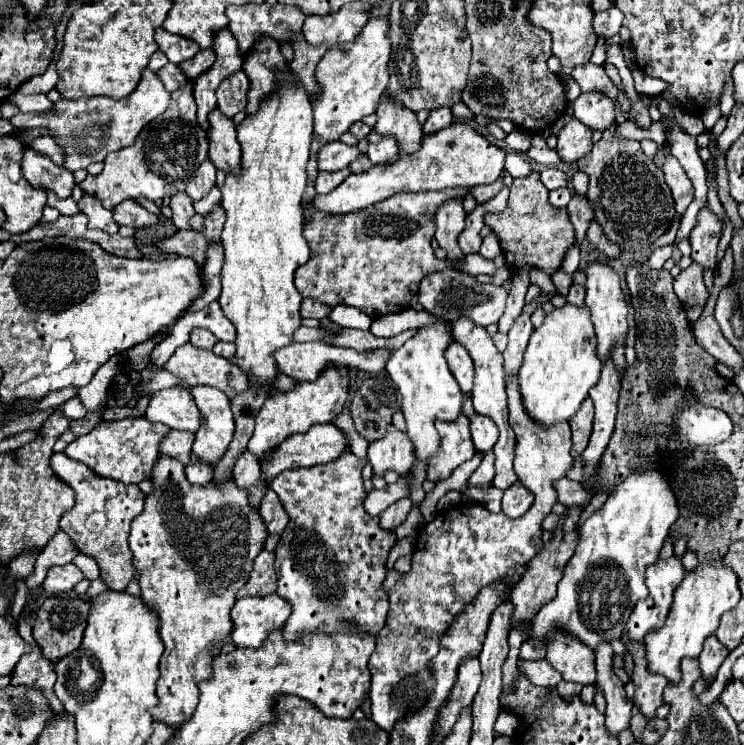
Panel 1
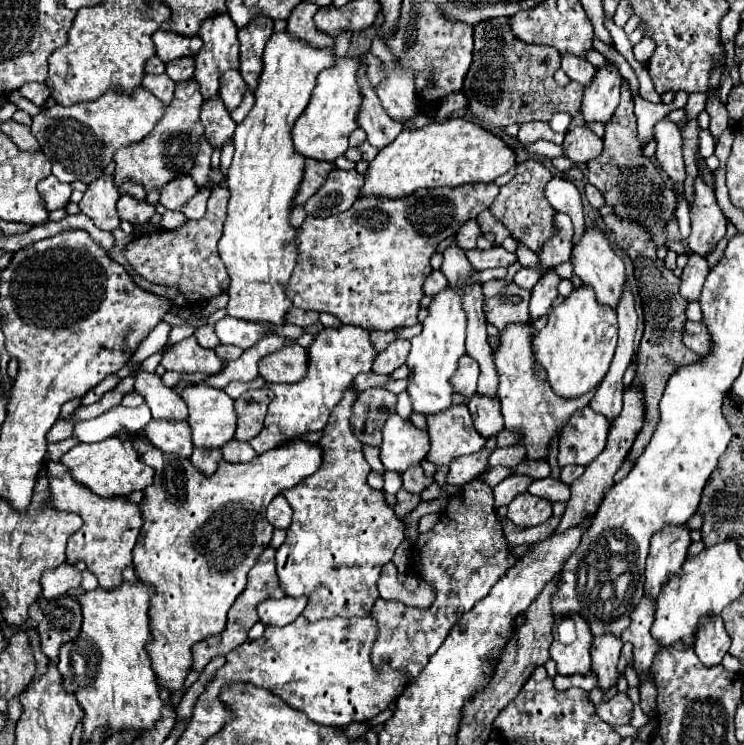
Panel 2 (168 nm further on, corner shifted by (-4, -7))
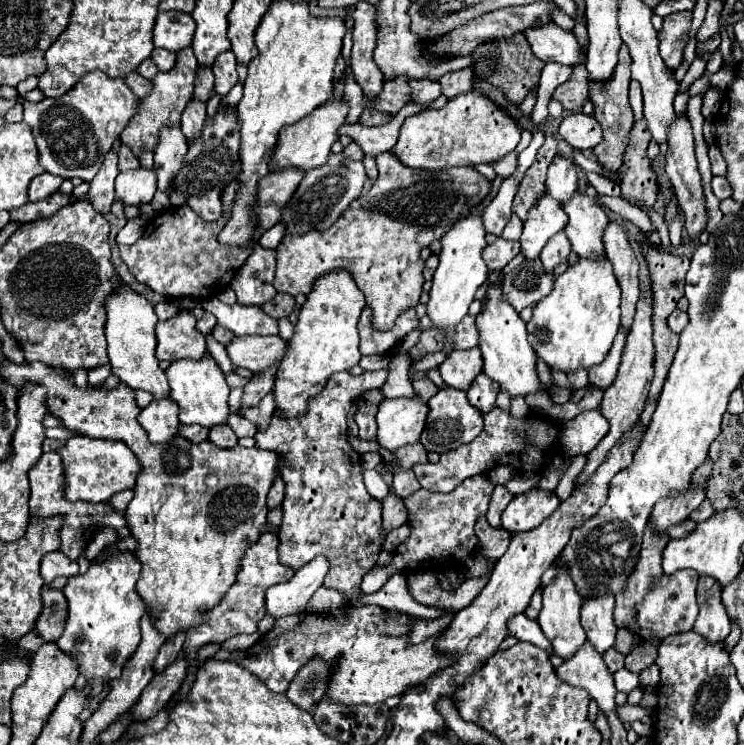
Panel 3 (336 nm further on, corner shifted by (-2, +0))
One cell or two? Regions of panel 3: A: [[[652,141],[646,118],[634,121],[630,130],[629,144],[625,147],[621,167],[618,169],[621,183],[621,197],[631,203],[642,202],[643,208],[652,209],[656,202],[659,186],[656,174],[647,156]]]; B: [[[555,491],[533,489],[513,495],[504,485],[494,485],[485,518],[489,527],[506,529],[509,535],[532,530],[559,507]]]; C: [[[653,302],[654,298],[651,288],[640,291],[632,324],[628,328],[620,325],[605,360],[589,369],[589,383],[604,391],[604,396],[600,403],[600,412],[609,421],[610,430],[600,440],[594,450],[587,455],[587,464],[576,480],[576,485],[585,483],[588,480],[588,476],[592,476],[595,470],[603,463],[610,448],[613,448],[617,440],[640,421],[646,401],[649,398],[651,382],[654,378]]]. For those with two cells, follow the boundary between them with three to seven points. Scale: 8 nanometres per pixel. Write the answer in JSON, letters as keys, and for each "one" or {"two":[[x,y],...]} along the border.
{"A":"one","B":{"two":[[514,495],[500,516],[501,525],[504,528]]},"C":{"two":[[628,328],[621,350],[617,373],[612,382],[603,390]]}}

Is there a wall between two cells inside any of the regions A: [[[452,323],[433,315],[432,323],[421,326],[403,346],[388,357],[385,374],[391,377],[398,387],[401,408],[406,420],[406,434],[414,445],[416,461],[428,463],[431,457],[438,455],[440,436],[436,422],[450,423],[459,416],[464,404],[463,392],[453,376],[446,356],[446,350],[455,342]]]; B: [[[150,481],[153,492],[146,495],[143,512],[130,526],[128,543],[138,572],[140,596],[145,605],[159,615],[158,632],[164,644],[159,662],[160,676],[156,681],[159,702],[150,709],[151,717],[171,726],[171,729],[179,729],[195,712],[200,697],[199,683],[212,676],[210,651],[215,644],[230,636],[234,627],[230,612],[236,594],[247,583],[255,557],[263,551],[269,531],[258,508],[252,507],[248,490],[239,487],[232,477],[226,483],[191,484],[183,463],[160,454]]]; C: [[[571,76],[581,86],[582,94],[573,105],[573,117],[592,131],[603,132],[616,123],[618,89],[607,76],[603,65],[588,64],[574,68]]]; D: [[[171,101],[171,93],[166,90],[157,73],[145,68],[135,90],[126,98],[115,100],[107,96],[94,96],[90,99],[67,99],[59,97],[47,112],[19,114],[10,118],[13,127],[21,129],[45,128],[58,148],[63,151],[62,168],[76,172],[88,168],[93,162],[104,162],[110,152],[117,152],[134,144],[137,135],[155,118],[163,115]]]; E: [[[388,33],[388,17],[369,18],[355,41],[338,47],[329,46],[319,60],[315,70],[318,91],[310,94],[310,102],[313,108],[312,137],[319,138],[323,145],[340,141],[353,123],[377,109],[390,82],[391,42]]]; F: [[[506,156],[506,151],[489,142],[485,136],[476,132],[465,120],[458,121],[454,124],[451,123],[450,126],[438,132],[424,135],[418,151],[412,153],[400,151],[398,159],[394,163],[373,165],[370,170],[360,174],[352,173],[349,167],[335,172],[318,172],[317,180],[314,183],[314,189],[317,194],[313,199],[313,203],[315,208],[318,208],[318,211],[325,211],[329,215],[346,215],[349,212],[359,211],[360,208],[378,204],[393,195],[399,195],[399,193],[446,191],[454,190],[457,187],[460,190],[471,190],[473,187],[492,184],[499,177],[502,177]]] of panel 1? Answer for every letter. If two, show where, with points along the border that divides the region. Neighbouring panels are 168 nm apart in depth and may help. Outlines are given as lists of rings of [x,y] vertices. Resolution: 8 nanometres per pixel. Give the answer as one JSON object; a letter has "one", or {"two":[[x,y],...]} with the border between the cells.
{"A":"one","B":"one","C":{"two":[[583,93],[591,90],[601,91],[615,102]]},"D":"one","E":"one","F":{"two":[[352,173],[331,191],[317,194]]}}

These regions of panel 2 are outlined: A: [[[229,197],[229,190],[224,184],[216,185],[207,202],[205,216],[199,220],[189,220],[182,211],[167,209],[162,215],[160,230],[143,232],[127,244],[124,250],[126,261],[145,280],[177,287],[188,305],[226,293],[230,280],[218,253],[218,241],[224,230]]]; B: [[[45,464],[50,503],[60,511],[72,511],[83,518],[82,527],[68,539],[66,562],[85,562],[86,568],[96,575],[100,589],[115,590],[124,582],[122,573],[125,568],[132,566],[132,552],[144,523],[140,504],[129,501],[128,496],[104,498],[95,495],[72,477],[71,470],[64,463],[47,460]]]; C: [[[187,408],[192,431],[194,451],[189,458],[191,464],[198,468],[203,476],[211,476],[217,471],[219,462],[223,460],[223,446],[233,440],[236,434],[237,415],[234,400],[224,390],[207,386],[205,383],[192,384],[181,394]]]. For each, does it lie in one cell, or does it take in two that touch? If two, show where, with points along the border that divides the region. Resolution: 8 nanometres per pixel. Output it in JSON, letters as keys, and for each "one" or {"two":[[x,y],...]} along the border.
{"A":{"two":[[188,220],[176,228],[170,230],[161,229]]},"B":"one","C":{"two":[[194,448],[208,449],[221,450]]}}

